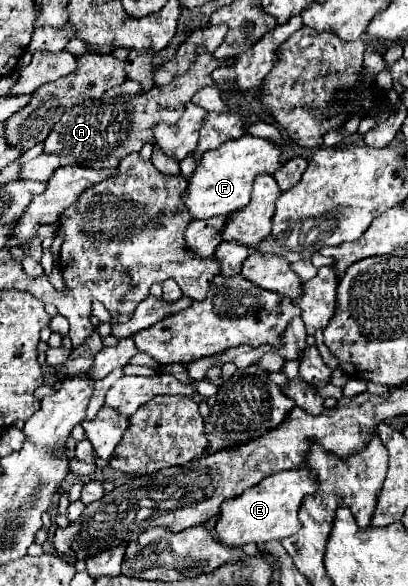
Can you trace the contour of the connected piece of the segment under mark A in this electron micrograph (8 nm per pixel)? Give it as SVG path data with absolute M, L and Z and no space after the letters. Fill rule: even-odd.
M197 53L193 67L181 77L175 77L169 85L153 87L149 93L141 89L135 81L125 81L123 85L117 85L109 91L105 91L99 99L87 99L85 103L73 107L69 113L65 113L51 129L49 137L43 141L45 153L55 153L61 157L63 163L91 167L91 169L115 169L121 155L139 151L145 143L153 143L151 127L159 121L165 121L169 125L177 123L181 117L181 111L187 101L191 101L197 87L207 87L215 83L209 79L211 71L217 69L227 61L213 59L211 53Z

